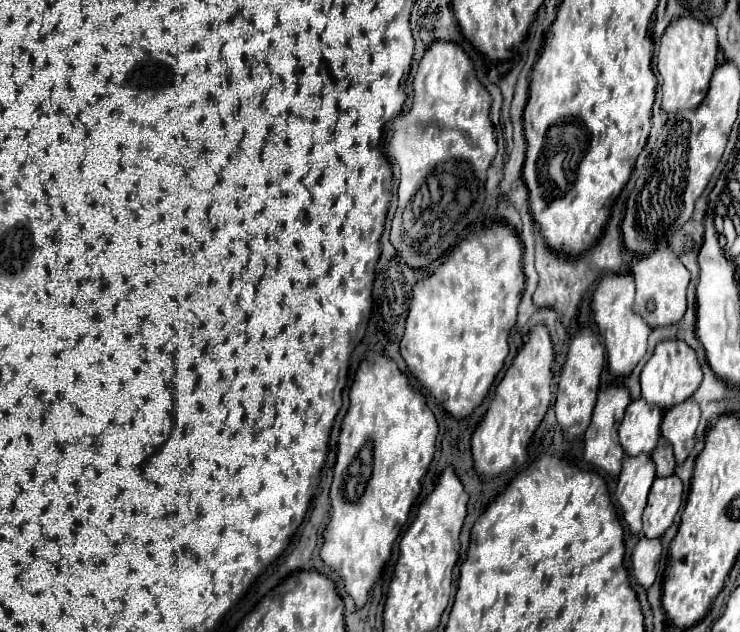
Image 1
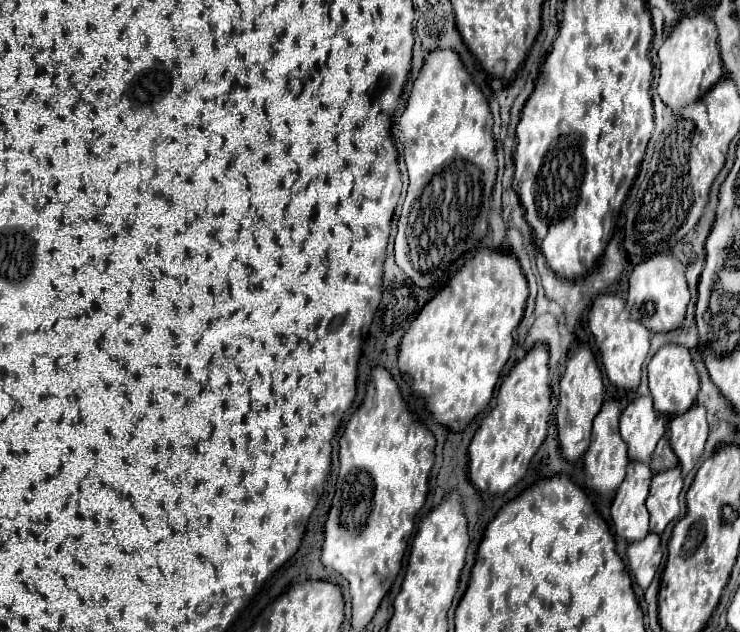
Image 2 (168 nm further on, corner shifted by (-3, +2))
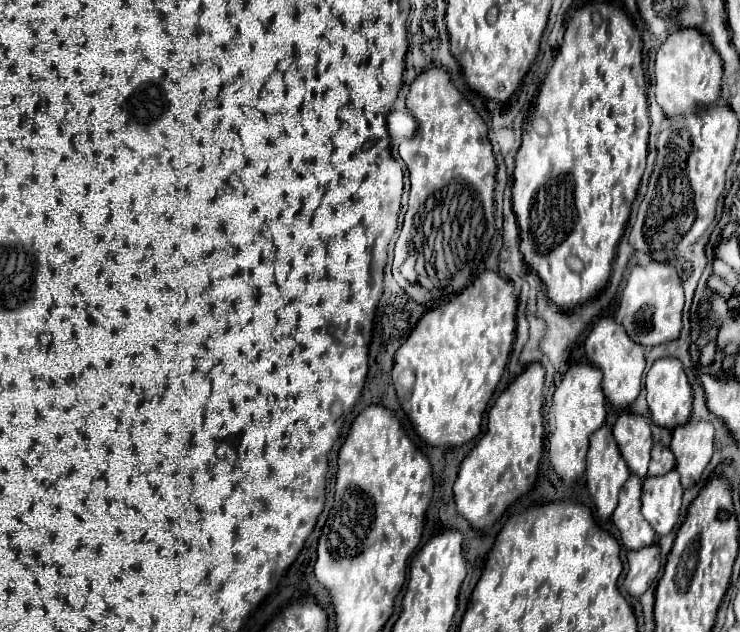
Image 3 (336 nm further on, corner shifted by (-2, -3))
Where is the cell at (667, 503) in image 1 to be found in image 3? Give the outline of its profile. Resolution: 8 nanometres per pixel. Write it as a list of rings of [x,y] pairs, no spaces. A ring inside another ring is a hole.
[[[672,470],[664,476],[646,478],[642,484],[642,514],[656,530],[656,534],[668,534],[678,522],[682,504],[682,484],[678,472]]]

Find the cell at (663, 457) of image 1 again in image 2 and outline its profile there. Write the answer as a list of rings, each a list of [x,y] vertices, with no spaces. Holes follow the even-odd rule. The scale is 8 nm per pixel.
[[[663,437],[663,439],[657,443],[655,451],[653,451],[653,457],[651,457],[651,461],[649,461],[649,467],[651,467],[653,473],[659,473],[659,471],[667,471],[667,469],[677,467],[677,465],[679,465],[679,459],[677,459],[677,455],[675,455],[673,449],[671,449],[669,439]]]

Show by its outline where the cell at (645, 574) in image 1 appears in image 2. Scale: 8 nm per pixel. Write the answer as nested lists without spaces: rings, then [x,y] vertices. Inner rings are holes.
[[[649,533],[645,539],[629,545],[629,549],[627,549],[629,571],[641,589],[647,589],[651,585],[651,581],[659,569],[661,557],[663,557],[661,537],[655,533]]]

